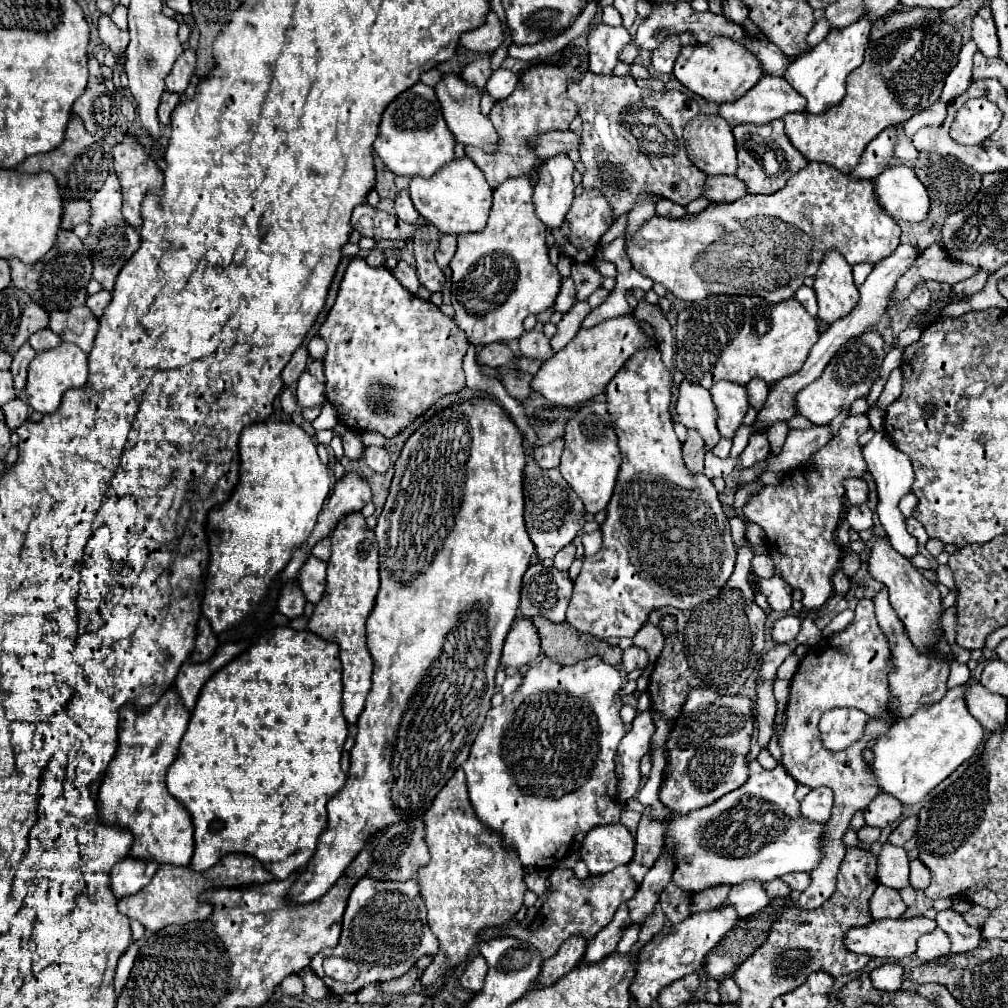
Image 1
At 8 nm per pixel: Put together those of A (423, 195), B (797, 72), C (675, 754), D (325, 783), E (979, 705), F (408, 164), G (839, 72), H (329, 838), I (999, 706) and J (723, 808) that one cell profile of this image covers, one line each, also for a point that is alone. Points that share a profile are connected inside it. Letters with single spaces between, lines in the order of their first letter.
A
B G
C
D
E I
F
H
J

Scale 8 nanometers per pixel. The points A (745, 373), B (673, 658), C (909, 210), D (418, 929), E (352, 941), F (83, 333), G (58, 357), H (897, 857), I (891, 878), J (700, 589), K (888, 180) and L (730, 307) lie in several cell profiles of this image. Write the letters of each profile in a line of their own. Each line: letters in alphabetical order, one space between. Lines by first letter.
A L
B
C K
D E
F
G
H I
J

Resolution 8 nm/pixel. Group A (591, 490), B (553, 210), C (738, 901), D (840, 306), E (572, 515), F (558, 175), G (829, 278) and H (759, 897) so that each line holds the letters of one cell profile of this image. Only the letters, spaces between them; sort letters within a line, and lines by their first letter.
A
B F
C H
D G
E

